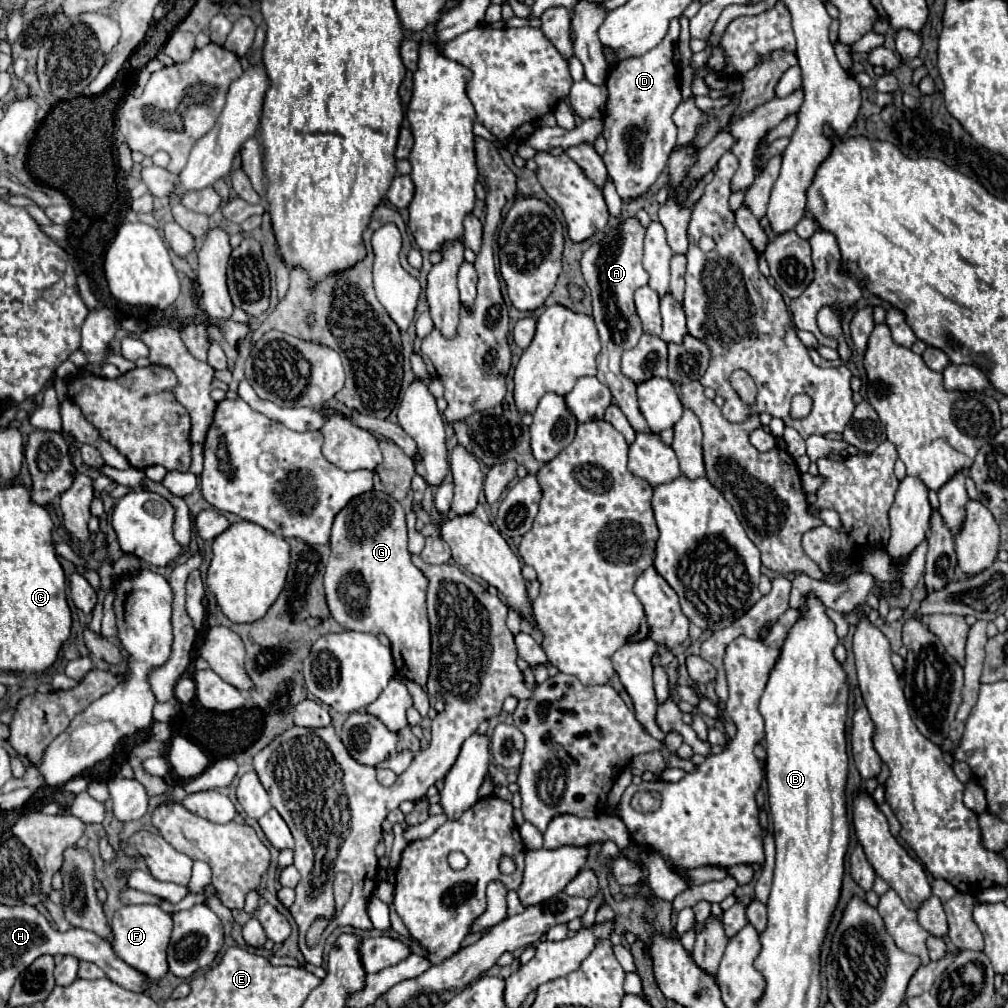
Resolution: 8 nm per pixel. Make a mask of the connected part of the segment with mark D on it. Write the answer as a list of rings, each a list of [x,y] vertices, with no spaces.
[[[673,19],[669,25],[667,35],[663,37],[663,41],[653,47],[651,51],[647,51],[645,55],[639,57],[631,57],[631,59],[623,59],[617,63],[617,67],[611,69],[609,77],[607,77],[607,105],[605,105],[605,115],[603,115],[603,135],[607,139],[607,151],[603,153],[603,163],[607,165],[609,177],[615,181],[617,193],[623,201],[635,199],[639,195],[643,195],[661,175],[661,171],[665,169],[667,157],[675,145],[677,139],[677,127],[671,119],[673,111],[677,109],[679,101],[681,101],[681,89],[679,89],[679,69],[675,63],[675,41],[679,39],[679,19]]]

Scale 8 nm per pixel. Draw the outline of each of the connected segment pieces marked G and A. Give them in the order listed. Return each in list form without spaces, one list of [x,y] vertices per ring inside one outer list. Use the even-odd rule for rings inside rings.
[[[367,491],[363,495],[357,495],[355,499],[351,499],[337,515],[333,521],[333,533],[331,533],[331,557],[327,563],[327,571],[325,571],[325,595],[327,595],[327,605],[329,611],[333,615],[333,619],[343,627],[343,629],[351,629],[351,631],[363,631],[363,633],[373,633],[373,635],[387,635],[391,641],[391,649],[393,649],[393,659],[395,659],[395,667],[399,675],[405,675],[407,679],[419,683],[421,687],[425,687],[427,683],[427,675],[430,672],[431,659],[431,643],[429,643],[429,621],[427,621],[427,609],[425,609],[425,591],[427,591],[427,579],[425,575],[413,565],[411,561],[411,553],[407,549],[407,521],[405,521],[405,511],[399,505],[399,501],[395,501],[391,495],[383,495],[381,491]]]
[[[627,217],[619,223],[617,229],[605,231],[601,245],[591,245],[581,257],[581,273],[591,291],[593,319],[599,329],[599,337],[601,337],[601,345],[603,345],[601,353],[597,355],[597,379],[611,389],[615,403],[627,415],[627,419],[635,431],[647,431],[647,423],[637,407],[635,383],[631,383],[631,379],[627,379],[621,373],[619,363],[621,363],[623,351],[631,349],[643,333],[641,321],[637,317],[635,303],[633,303],[635,289],[641,285],[647,285],[647,281],[649,281],[647,271],[641,265],[643,237],[645,237],[645,227],[641,225],[641,221],[637,217]]]

